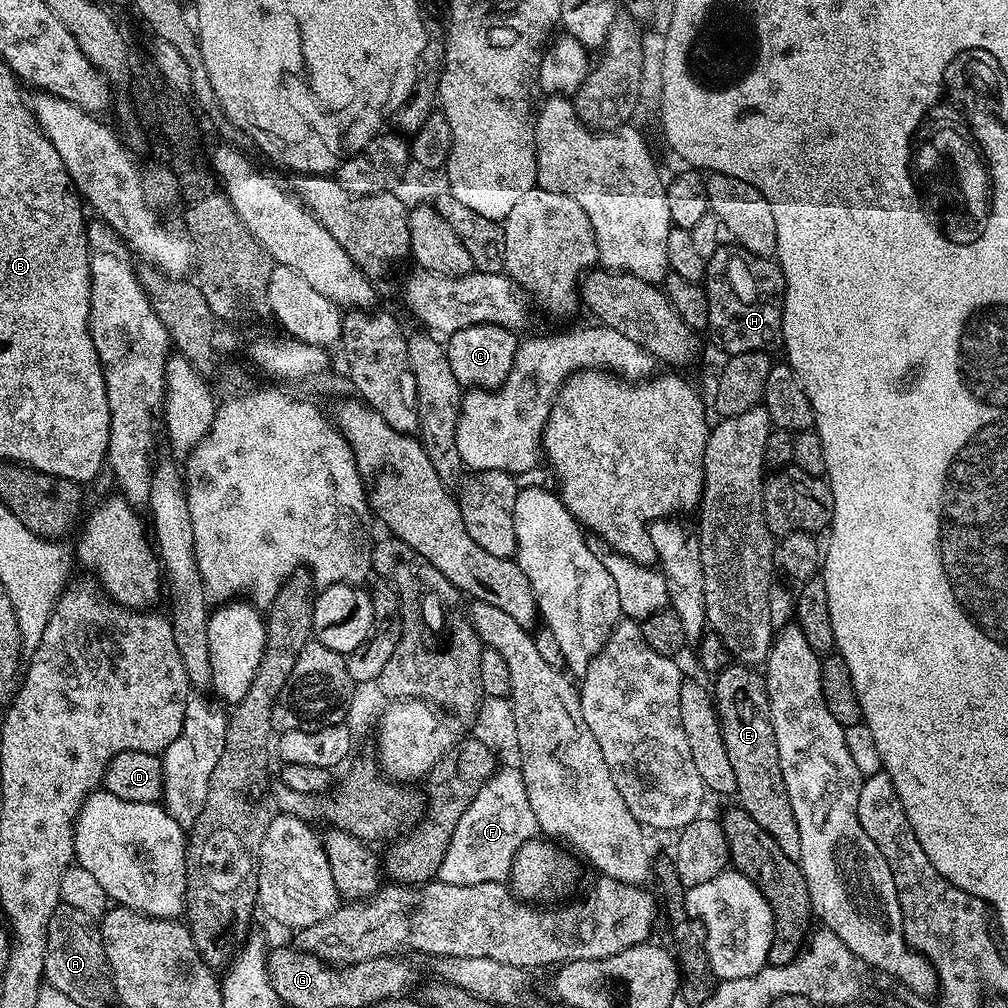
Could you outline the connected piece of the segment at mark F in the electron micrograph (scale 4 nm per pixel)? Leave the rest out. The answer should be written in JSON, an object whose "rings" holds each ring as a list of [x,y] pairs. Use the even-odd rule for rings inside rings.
{"rings":[[[497,767],[493,776],[478,791],[469,809],[458,818],[458,826],[450,838],[446,858],[438,878],[447,884],[470,886],[478,882],[507,881],[512,875],[512,864],[525,843],[537,835],[534,810],[526,798],[526,782],[519,767]]]}

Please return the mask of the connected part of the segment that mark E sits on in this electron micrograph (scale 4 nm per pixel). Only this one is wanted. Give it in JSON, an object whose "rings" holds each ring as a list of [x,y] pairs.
{"rings":[[[729,666],[723,668],[715,680],[716,713],[730,766],[734,766],[739,807],[744,808],[746,814],[750,814],[750,818],[774,838],[774,842],[778,842],[778,850],[782,850],[786,858],[799,861],[802,838],[798,838],[798,822],[794,822],[794,810],[778,762],[778,742],[774,738],[774,722],[770,718],[770,698],[764,677],[748,666]]]}

